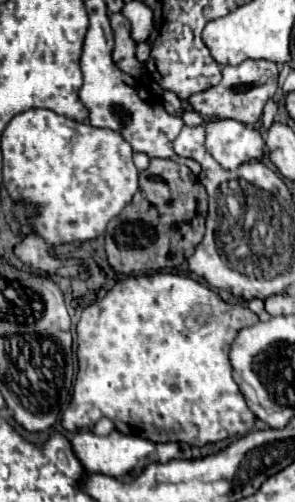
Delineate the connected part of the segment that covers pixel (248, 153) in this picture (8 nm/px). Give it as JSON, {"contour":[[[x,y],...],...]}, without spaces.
{"contour":[[[186,109],[182,121],[190,127],[206,127],[206,149],[224,169],[236,169],[246,159],[260,159],[264,153],[262,135],[240,121],[204,121],[194,109]]]}

